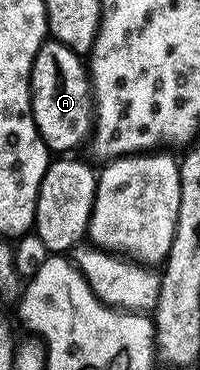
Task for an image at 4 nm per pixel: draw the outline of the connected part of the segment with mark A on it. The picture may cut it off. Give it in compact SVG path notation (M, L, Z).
M48 39L40 47L30 72L30 106L34 122L47 149L66 155L77 145L85 146L94 128L94 98L90 75L83 58L64 43Z

